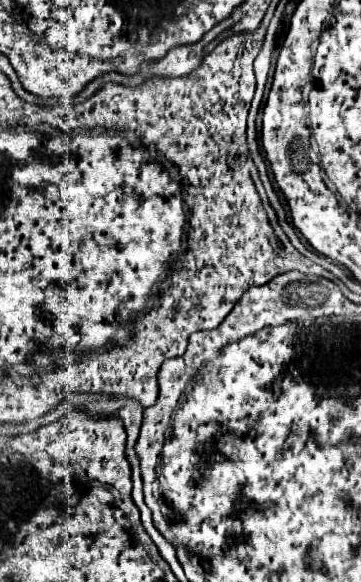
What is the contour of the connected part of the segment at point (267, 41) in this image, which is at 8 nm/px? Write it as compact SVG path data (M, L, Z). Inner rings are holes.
M268 30L268 34L266 34L266 38L264 38L264 44L262 44L262 50L260 50L260 54L256 56L256 60L254 60L254 72L258 82L266 82L266 78L268 78L272 50L274 50L274 32Z

